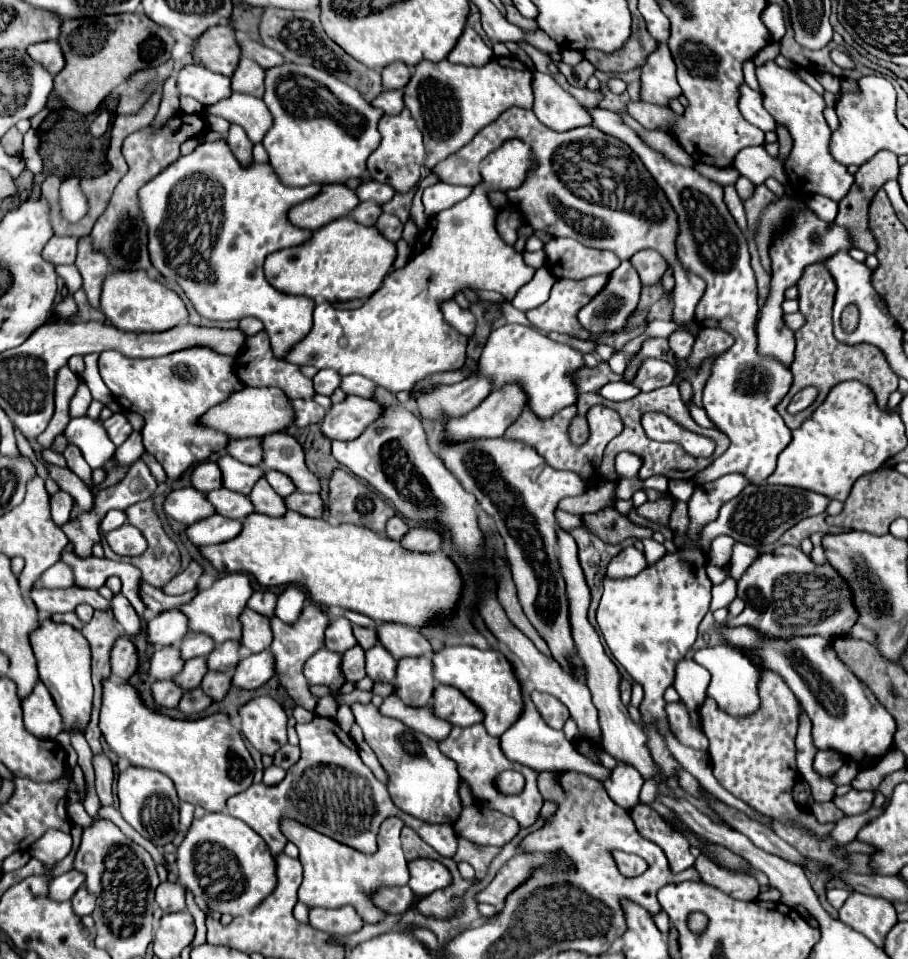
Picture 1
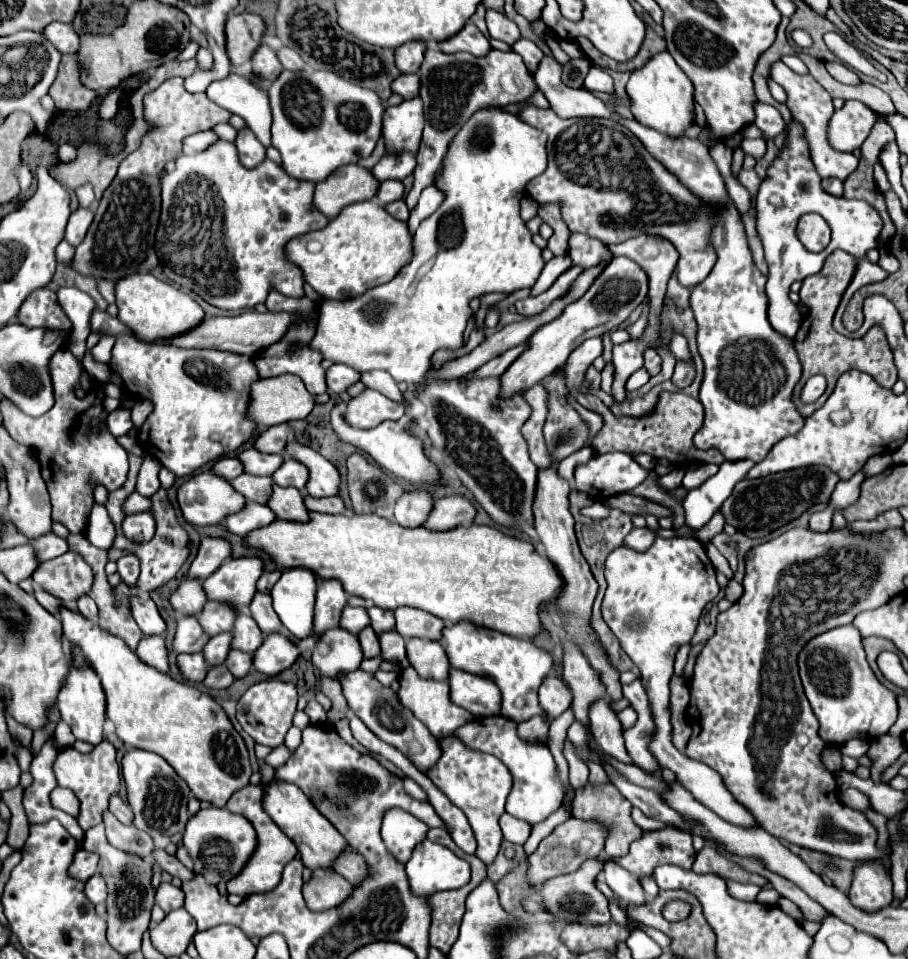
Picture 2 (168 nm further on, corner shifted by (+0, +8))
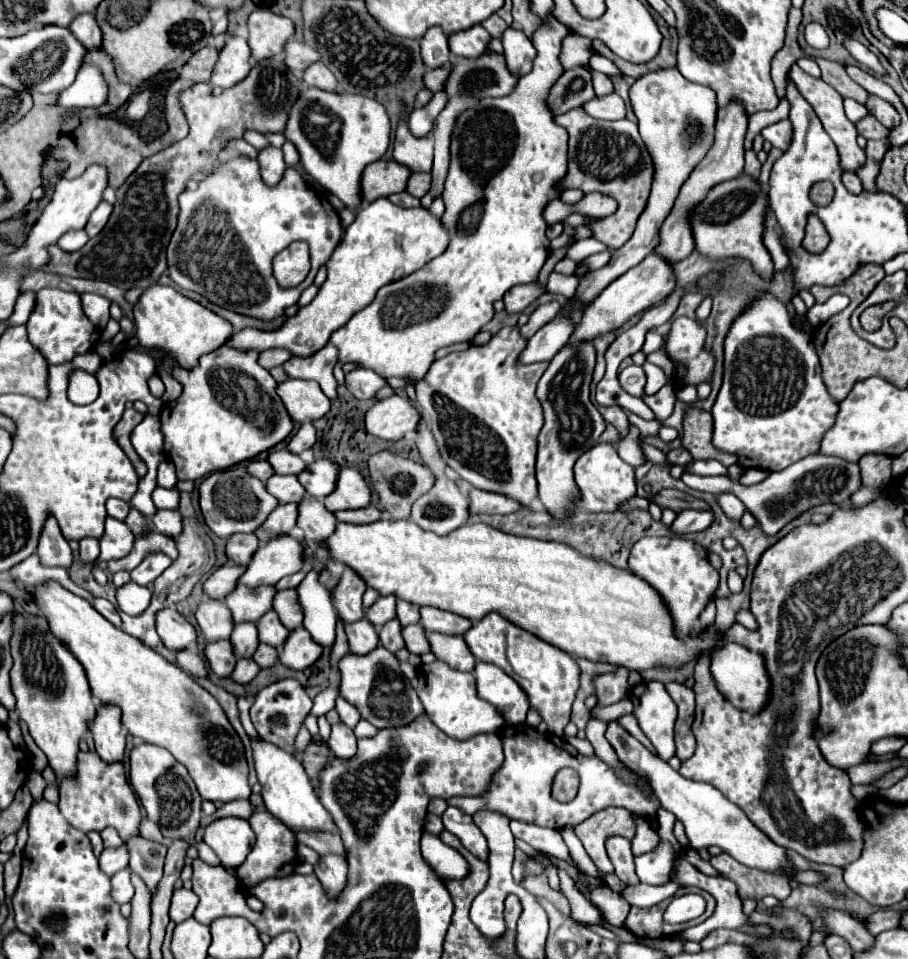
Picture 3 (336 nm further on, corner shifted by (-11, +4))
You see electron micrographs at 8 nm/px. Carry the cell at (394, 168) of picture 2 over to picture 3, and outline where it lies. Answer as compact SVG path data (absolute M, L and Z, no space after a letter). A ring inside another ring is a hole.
M400 122L394 140L394 160L398 164L406 166L410 172L430 172L432 150L434 150L434 136L414 138L406 122Z

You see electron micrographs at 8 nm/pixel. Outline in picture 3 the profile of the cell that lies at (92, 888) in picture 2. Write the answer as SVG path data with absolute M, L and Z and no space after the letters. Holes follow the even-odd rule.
M120 870L118 874L112 876L112 900L118 904L130 902L134 896L134 888L130 884L130 872Z

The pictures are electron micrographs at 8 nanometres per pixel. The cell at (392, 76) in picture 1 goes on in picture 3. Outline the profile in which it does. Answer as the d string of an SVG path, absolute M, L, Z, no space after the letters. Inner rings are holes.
M430 28L426 36L420 40L420 54L426 68L442 68L450 62L450 50L448 50L448 36L438 28Z

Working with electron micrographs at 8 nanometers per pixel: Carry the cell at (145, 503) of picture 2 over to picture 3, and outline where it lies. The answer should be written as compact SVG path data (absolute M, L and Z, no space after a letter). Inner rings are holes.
M156 488L156 490L152 492L152 500L154 500L154 506L156 506L158 510L162 510L162 508L166 508L166 510L178 508L178 496L180 496L180 492L178 492L176 488L172 488L172 490Z

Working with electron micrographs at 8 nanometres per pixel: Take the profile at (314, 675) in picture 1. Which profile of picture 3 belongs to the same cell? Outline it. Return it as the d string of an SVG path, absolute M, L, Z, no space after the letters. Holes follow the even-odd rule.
M358 620L352 624L346 624L346 636L348 636L348 648L350 654L366 656L374 648L378 648L378 632L368 620Z

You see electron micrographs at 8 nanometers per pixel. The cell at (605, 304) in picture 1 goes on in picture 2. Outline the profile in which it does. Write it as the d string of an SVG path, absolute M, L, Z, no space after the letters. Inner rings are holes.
M625 256L613 258L611 264L601 272L601 276L577 302L569 304L559 318L541 326L535 332L535 336L531 336L529 350L525 350L501 376L501 390L503 390L501 394L513 396L515 392L525 392L527 388L541 382L553 370L563 366L567 356L575 350L575 346L583 344L583 340L593 336L603 336L605 332L625 322L629 314L645 300L645 296L647 296L647 274L643 272L643 268L631 258Z

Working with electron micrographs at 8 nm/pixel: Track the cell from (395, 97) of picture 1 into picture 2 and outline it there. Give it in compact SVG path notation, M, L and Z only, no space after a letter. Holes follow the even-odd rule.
M401 74L393 82L393 92L401 94L405 100L419 94L419 74Z

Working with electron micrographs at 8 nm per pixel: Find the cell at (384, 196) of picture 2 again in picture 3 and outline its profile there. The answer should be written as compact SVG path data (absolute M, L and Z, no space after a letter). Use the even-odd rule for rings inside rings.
M412 174L408 178L408 184L406 184L406 192L416 196L416 198L422 198L430 188L430 174Z

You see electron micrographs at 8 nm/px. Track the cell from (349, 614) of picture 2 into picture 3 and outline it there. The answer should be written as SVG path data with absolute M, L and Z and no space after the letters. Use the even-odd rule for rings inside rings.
M384 596L384 598L378 598L368 610L366 610L366 620L370 624L374 624L376 628L380 628L382 624L390 622L394 618L394 596Z

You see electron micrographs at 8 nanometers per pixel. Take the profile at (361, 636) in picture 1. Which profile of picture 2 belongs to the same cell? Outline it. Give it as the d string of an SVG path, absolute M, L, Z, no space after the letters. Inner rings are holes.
M373 606L373 608L369 608L369 616L371 616L371 626L377 634L383 634L395 626L393 610L381 610L381 608Z

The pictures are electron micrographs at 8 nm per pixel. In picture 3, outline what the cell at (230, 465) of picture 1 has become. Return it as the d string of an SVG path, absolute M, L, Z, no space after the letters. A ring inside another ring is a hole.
M288 450L270 452L268 462L270 462L270 466L274 468L276 474L298 474L298 472L302 472L302 468L298 468L298 466L306 468L302 458L296 456L296 454L290 454Z

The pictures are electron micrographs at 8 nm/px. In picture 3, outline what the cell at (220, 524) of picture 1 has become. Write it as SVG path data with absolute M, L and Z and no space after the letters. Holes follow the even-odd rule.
M280 504L274 512L270 512L262 528L280 536L288 534L296 524L296 516L298 516L298 504Z

